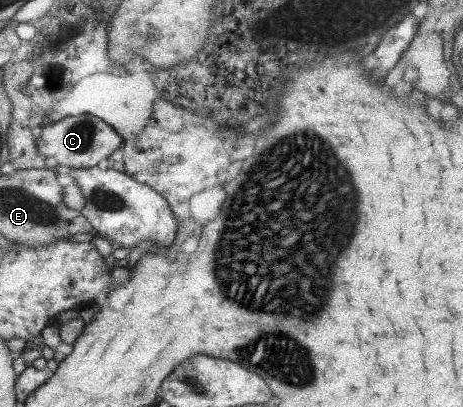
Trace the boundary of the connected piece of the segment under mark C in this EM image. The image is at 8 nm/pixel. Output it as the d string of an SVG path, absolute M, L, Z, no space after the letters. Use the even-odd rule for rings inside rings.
M84 113L78 116L66 116L50 124L44 122L43 127L39 128L34 145L40 155L44 158L54 158L58 165L68 166L70 169L90 168L122 147L123 140L118 133L97 116Z

